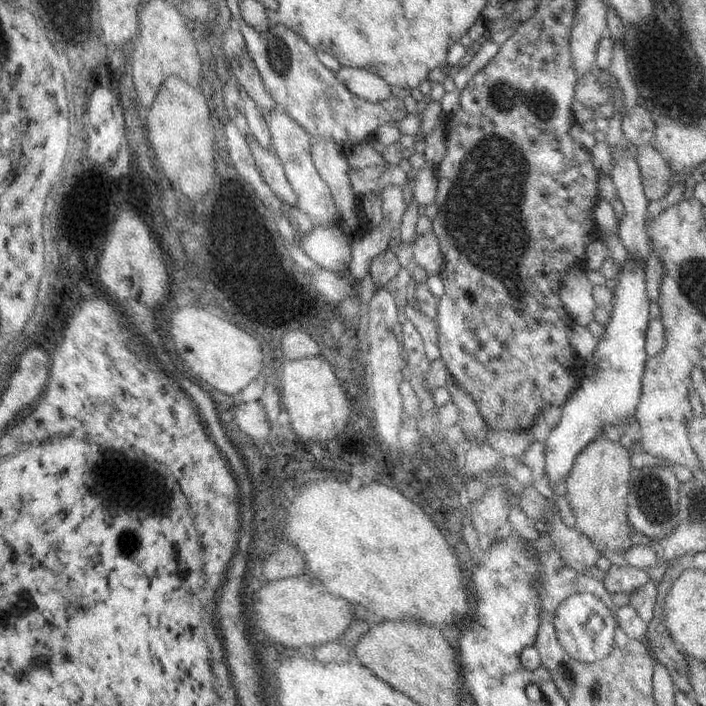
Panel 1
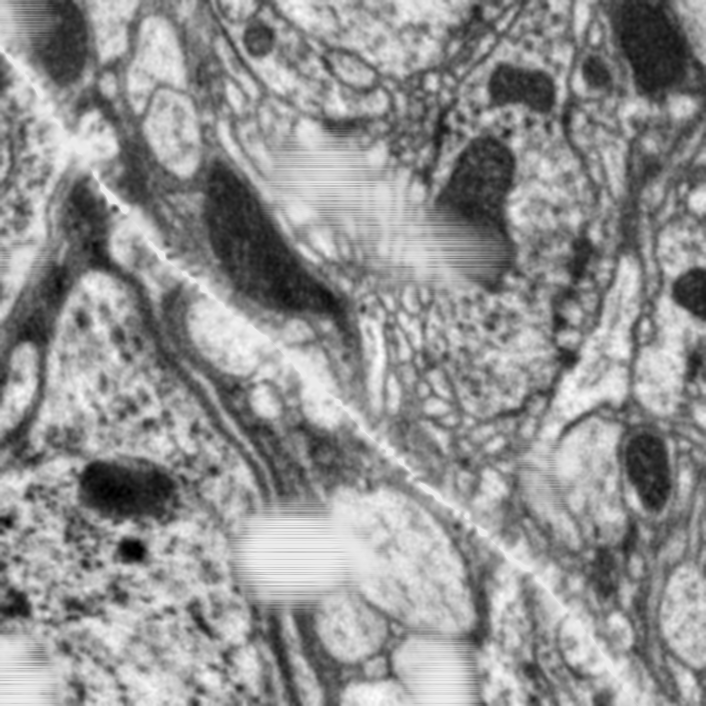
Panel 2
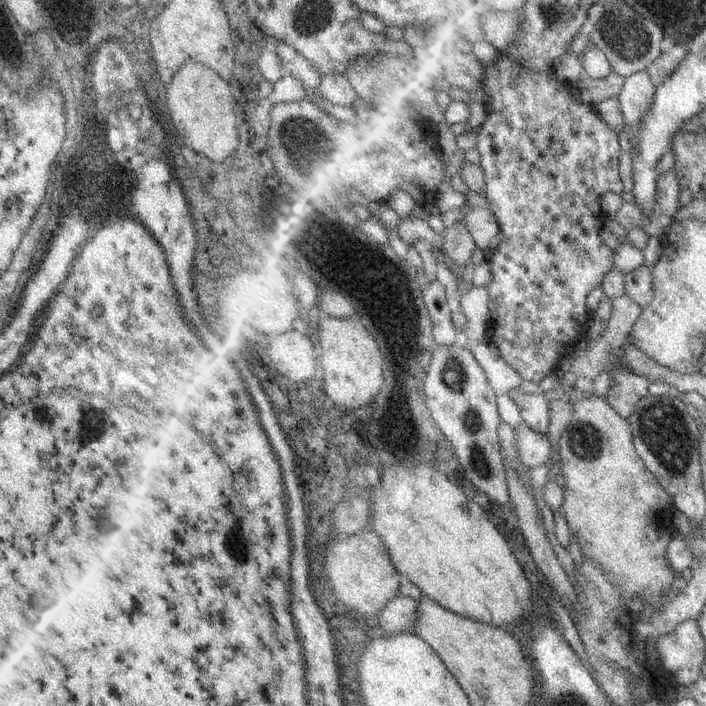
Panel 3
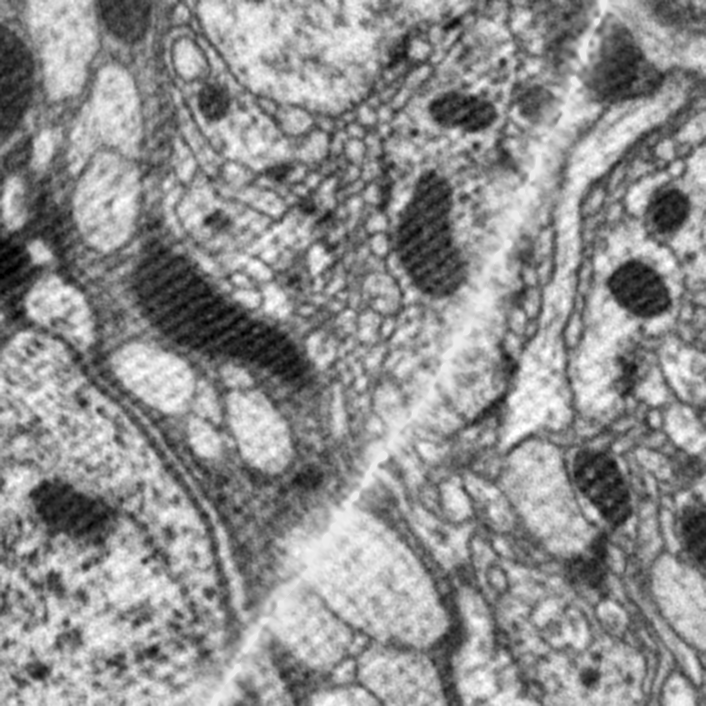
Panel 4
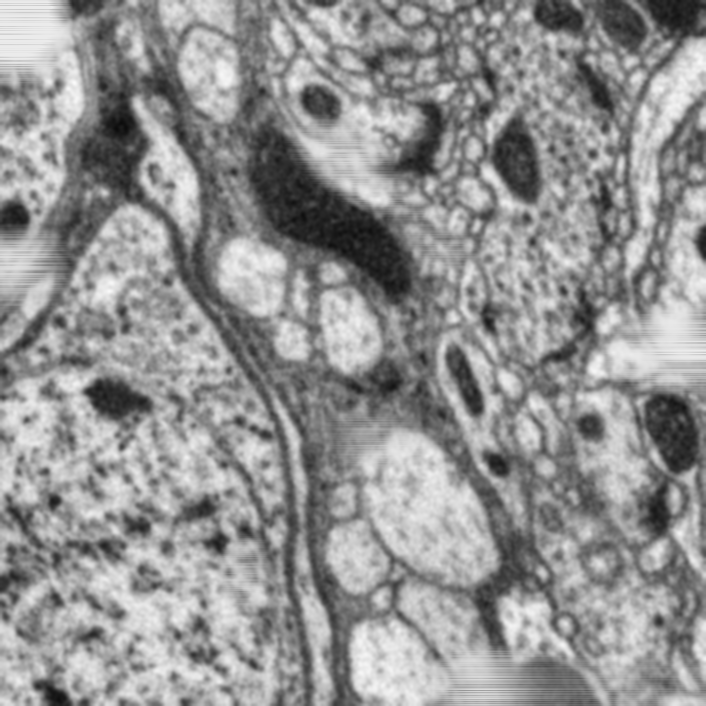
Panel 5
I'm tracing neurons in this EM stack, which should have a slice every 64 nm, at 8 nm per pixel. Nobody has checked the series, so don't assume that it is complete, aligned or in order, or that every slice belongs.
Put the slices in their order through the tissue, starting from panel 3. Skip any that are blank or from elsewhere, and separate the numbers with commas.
3, 5, 4, 2, 1

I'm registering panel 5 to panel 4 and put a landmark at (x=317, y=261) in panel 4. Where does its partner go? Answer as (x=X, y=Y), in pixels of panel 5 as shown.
(x=411, y=153)

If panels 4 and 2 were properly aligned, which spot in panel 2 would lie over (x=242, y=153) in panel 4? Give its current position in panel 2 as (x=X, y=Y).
(x=289, y=88)

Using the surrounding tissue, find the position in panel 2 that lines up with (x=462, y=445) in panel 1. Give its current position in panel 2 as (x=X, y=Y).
(x=447, y=433)

